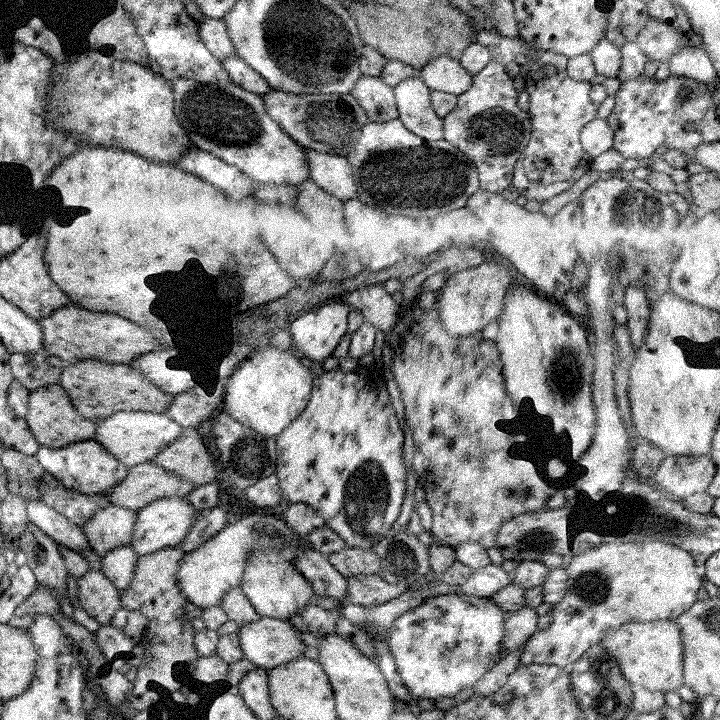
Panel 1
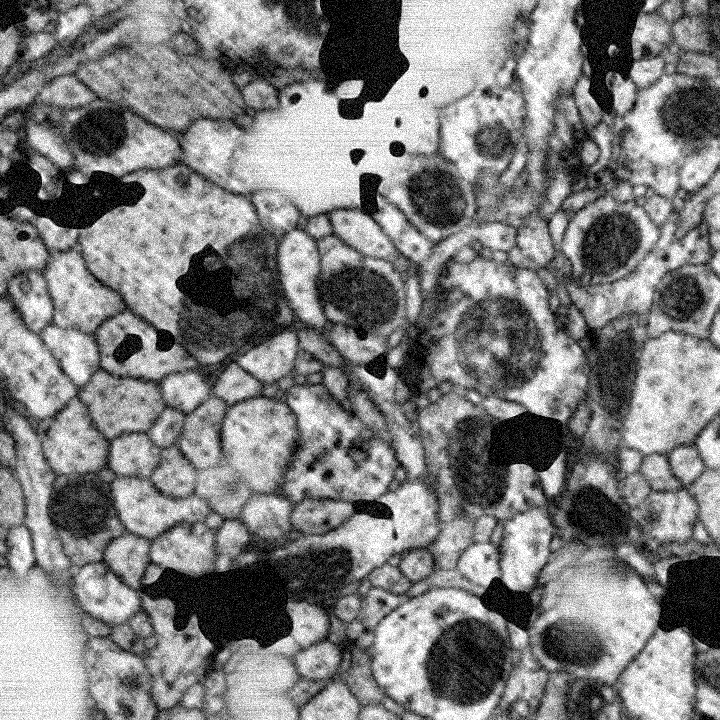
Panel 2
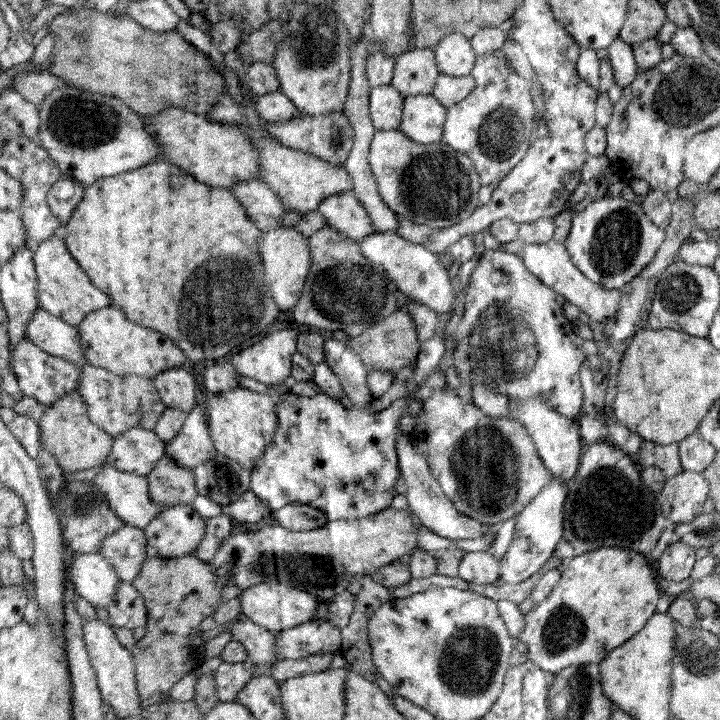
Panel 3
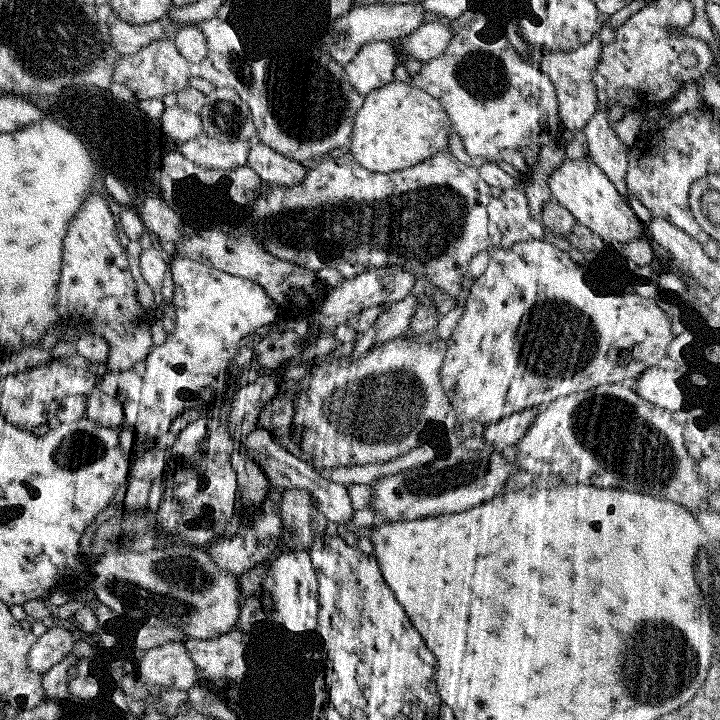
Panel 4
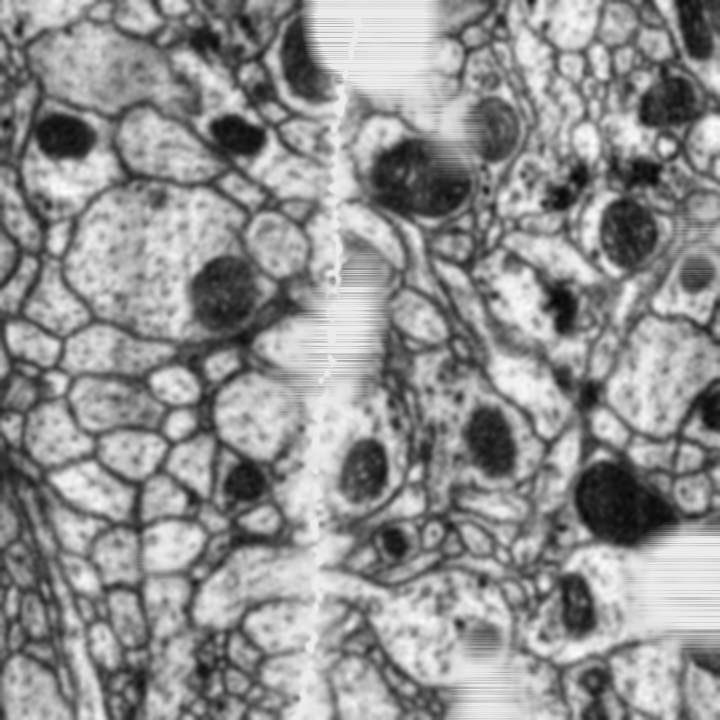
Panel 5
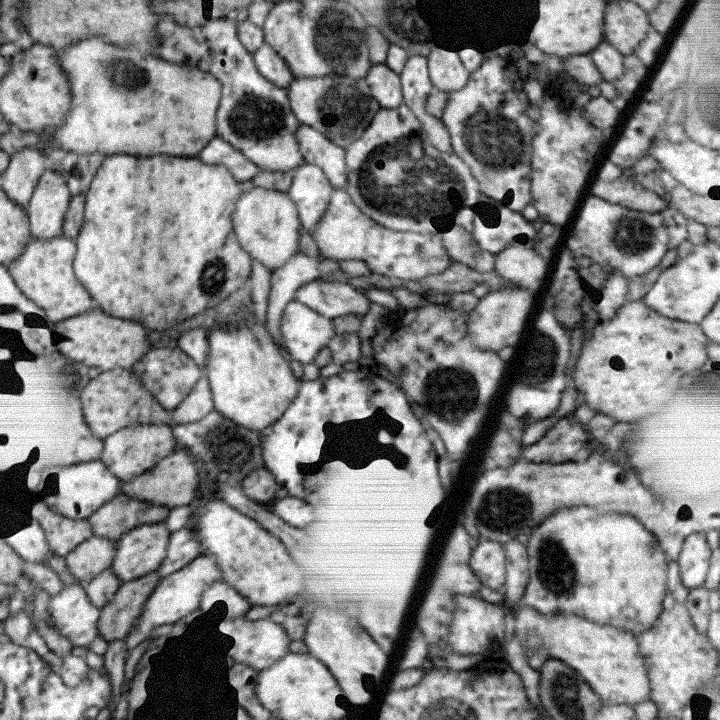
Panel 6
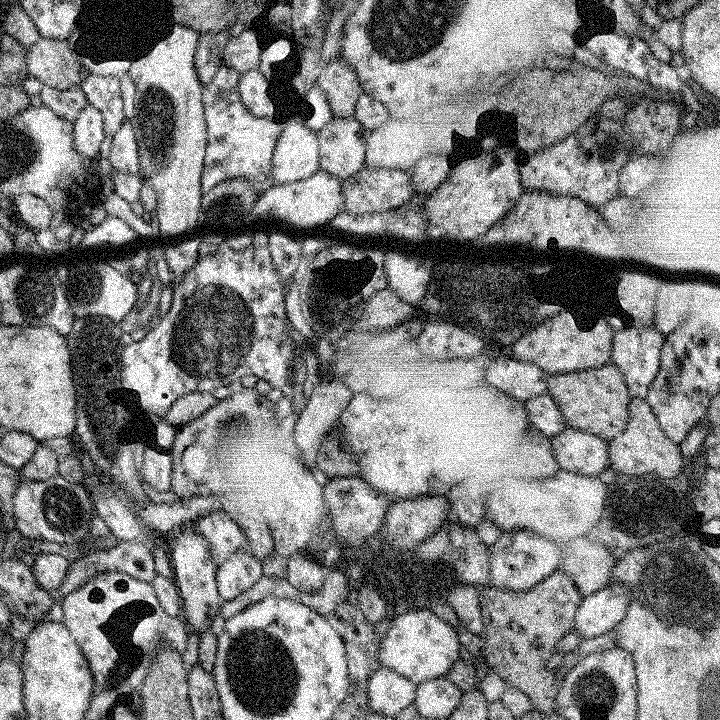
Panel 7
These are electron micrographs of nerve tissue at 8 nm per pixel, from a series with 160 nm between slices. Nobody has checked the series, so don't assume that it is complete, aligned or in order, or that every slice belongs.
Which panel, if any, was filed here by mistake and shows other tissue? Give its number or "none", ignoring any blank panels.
4

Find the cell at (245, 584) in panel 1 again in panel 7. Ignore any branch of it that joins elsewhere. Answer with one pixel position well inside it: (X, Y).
(422, 647)

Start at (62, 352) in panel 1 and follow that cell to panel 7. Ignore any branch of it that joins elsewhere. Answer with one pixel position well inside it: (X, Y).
(581, 339)

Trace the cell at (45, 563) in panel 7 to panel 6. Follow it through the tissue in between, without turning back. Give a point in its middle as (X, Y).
(694, 561)

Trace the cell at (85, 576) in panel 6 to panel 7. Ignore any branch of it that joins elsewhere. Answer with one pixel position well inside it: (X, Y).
(588, 564)

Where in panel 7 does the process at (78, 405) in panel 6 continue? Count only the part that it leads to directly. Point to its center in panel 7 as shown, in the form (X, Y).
(641, 451)

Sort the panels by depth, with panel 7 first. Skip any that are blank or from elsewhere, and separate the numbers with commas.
7, 2, 3, 5, 1, 6

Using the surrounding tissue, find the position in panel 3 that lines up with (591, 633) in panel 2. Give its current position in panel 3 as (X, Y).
(583, 629)

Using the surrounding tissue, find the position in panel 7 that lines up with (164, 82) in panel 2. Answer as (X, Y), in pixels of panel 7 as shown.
(551, 92)

